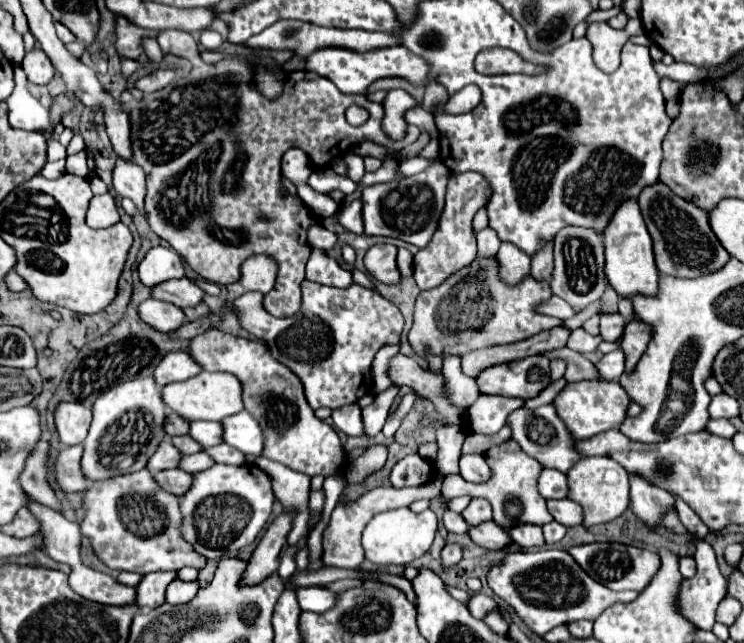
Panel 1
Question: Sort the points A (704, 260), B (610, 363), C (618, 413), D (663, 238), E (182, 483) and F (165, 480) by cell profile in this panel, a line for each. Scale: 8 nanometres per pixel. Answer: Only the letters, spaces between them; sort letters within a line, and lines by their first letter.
A D
B
C
E F

